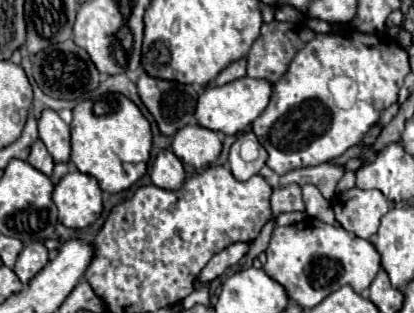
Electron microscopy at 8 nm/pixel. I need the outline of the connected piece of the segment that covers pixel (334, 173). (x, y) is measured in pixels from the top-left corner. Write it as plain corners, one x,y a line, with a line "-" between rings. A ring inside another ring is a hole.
322,163
322,165
316,165
316,167
294,169
294,171
280,177
280,185
282,185
282,181
294,181
298,185
312,183
312,185
316,185
320,189
324,199
332,201
336,183
342,179
344,171
346,171
344,165
334,165
334,163

